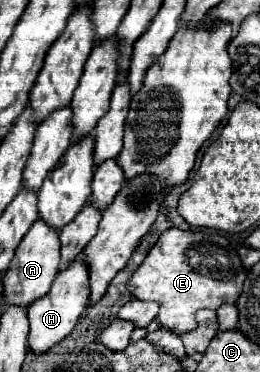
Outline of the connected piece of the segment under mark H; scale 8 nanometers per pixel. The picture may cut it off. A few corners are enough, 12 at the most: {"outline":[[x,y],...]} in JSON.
{"outline":[[84,255],[30,303],[28,347],[44,353],[70,335],[90,301]]}

